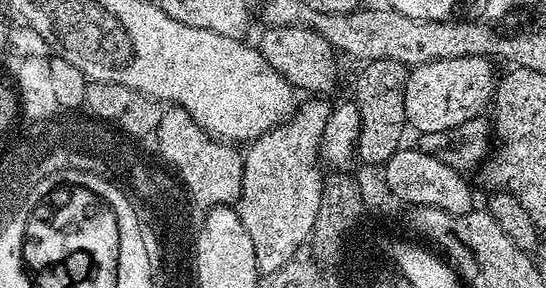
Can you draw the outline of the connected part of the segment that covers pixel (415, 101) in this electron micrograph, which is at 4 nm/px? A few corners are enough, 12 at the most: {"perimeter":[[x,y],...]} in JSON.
{"perimeter":[[487,57],[416,66],[406,122],[422,134],[482,116],[499,80]]}

